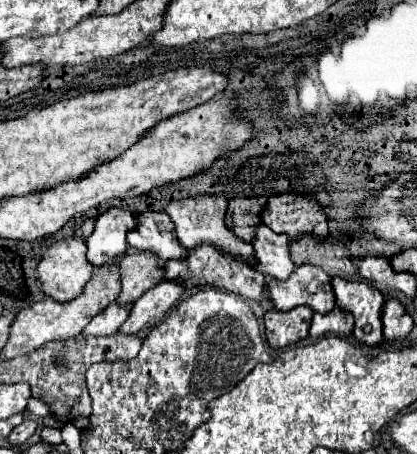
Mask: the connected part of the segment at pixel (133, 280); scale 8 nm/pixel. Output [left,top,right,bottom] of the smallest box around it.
[116,251,164,303]

